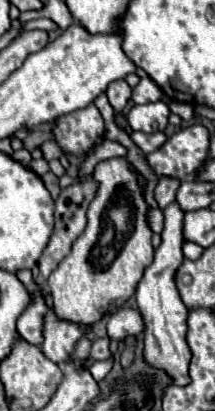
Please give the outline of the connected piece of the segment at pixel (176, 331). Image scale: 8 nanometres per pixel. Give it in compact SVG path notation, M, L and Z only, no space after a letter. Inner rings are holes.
M173 202L163 210L165 214L165 230L161 234L163 242L155 250L155 260L151 266L145 268L145 274L137 286L135 300L139 306L139 312L145 320L145 360L155 366L167 370L169 376L173 376L177 386L187 386L191 382L187 370L191 364L191 350L187 346L187 306L181 302L177 286L175 286L175 270L179 268L183 260L183 210L179 210L179 204Z

